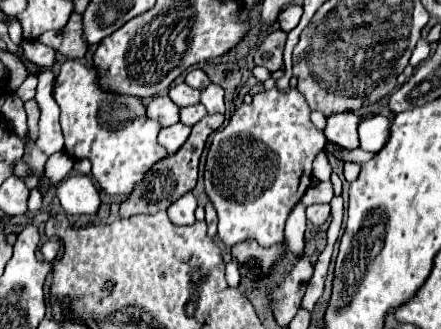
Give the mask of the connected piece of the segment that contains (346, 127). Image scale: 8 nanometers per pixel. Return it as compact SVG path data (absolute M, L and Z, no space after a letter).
M340 112L328 118L328 124L324 128L324 134L330 142L336 142L348 150L358 148L358 112Z

